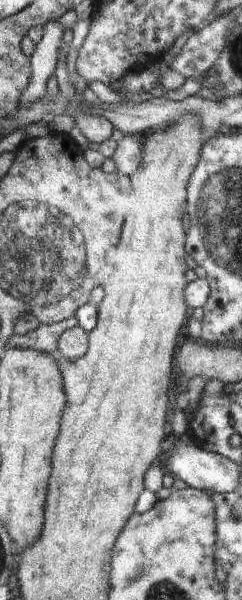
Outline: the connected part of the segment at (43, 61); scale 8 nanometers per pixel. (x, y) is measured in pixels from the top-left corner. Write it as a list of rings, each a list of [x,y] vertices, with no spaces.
[[[55,20],[47,22],[43,28],[44,34],[29,58],[31,79],[28,86],[22,91],[22,96],[20,96],[20,107],[44,98],[44,94],[47,92],[47,82],[56,70],[58,50],[63,44],[62,34],[64,34],[65,28],[62,28],[60,22]]]

